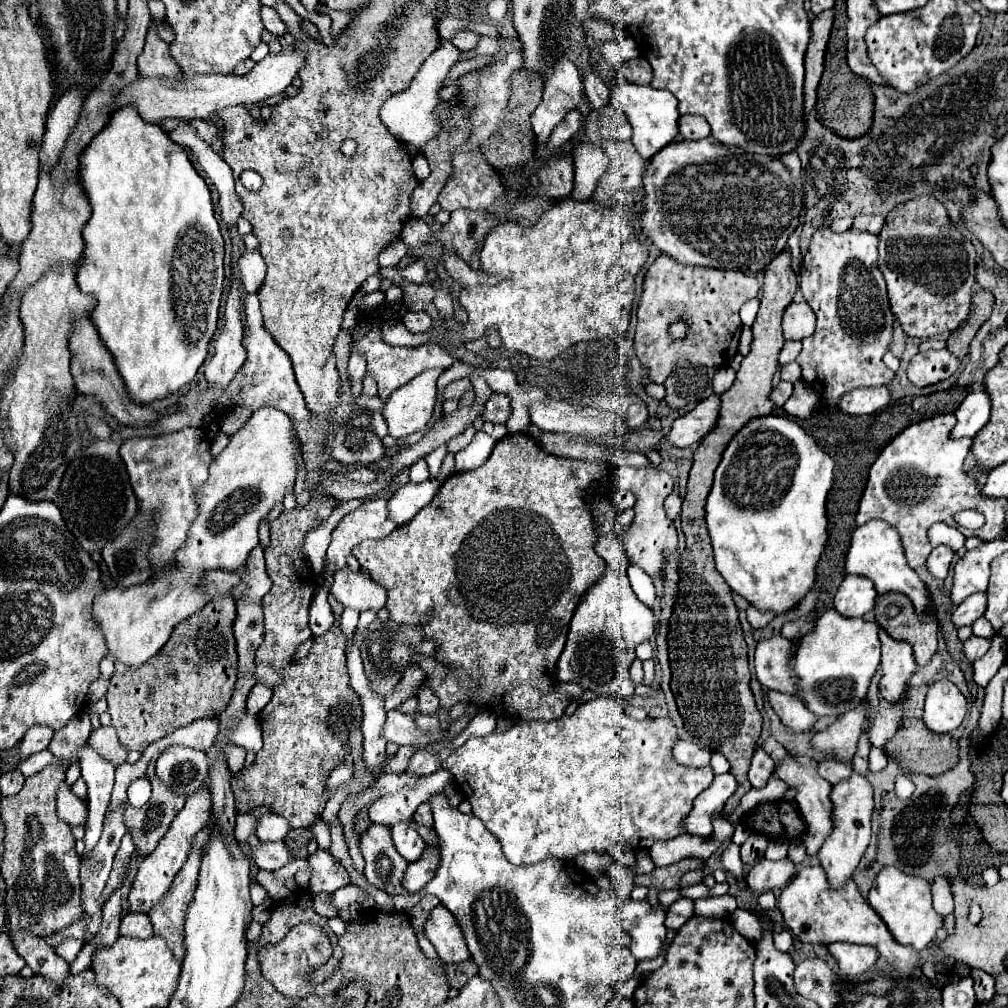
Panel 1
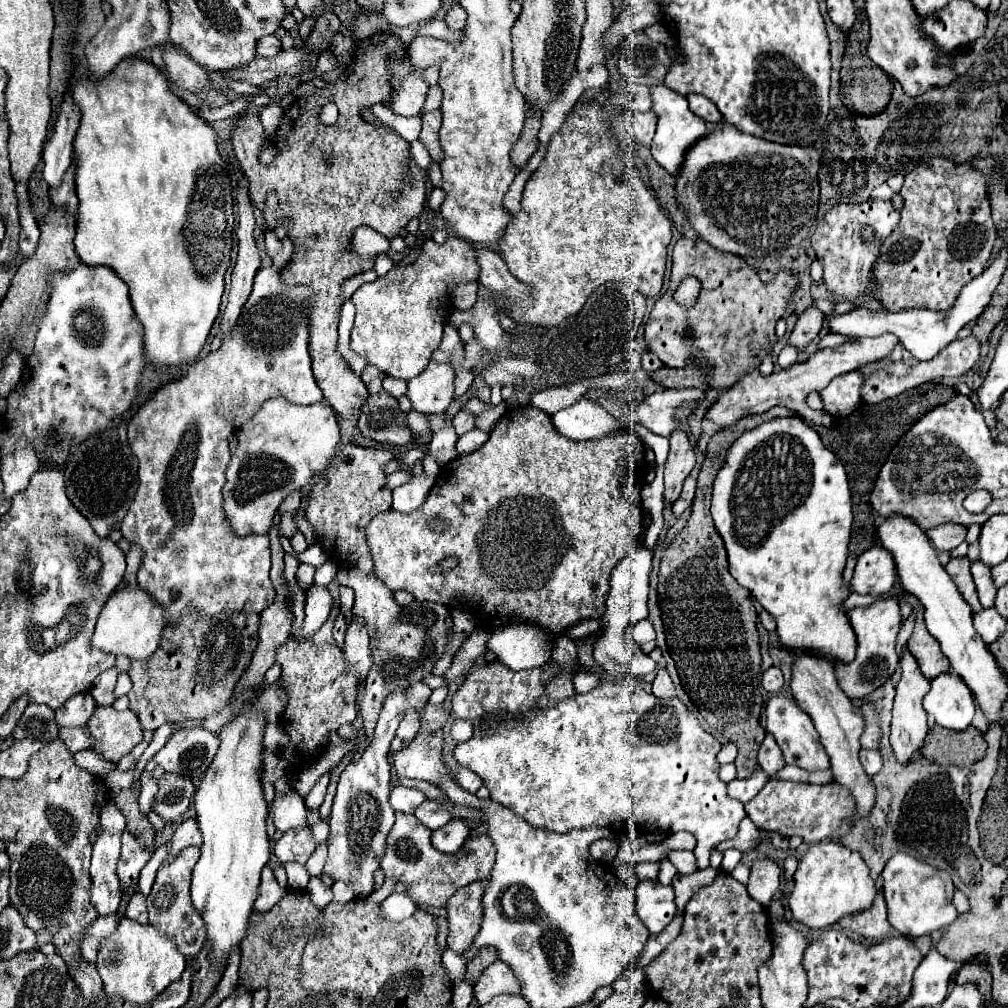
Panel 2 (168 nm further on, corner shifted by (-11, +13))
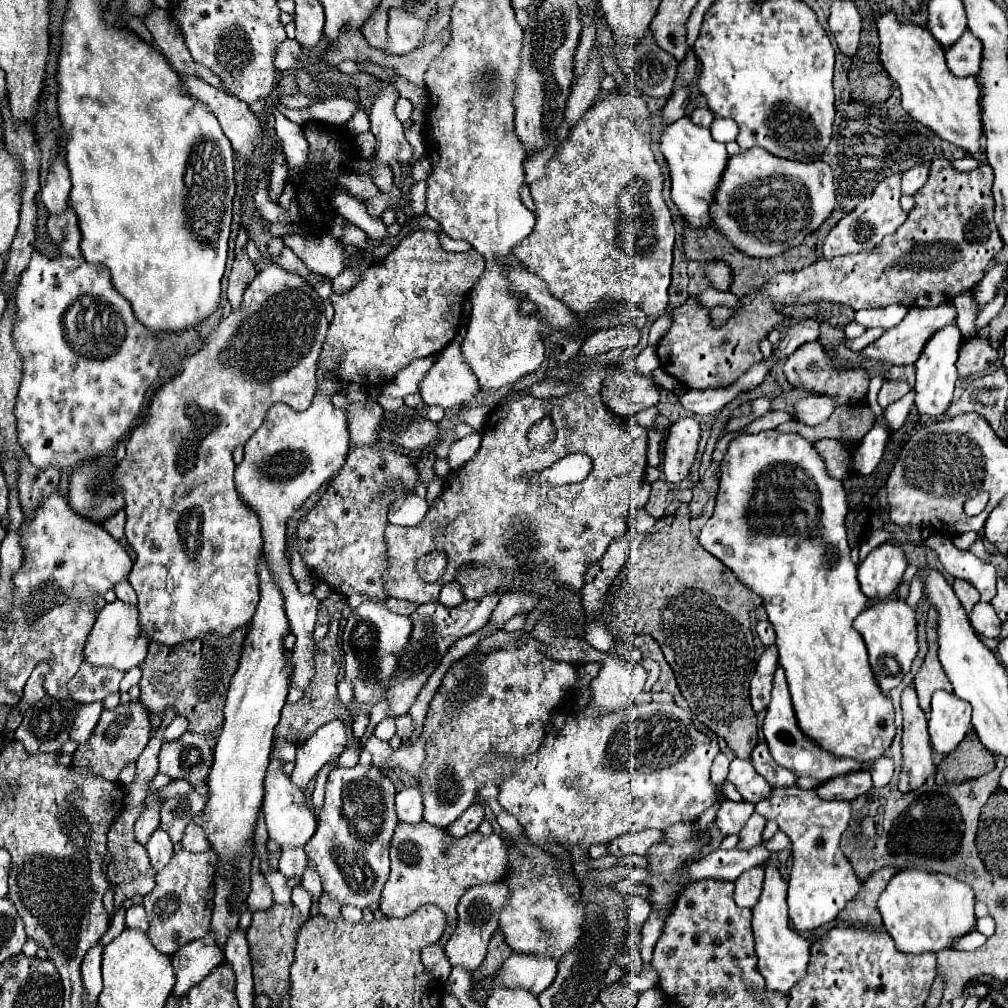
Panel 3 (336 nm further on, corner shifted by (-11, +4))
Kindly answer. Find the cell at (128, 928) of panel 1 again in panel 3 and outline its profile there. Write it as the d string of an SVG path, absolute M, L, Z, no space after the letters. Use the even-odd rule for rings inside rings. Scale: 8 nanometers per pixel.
M132 905L126 911L126 927L148 931L148 919L146 919L146 911L142 905Z

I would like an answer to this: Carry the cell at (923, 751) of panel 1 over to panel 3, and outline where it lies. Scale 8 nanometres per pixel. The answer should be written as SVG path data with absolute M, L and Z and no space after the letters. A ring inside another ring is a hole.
M970 731L966 739L936 765L936 781L966 781L986 775L992 769L994 755L980 743L980 739L976 739L976 733Z

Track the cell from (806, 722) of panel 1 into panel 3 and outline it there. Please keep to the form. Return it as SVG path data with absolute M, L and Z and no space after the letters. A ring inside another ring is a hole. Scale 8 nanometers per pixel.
M770 645L770 647L766 647L764 655L760 657L760 661L756 665L756 673L750 681L750 699L752 699L752 707L756 711L762 711L772 699L776 665L778 665L776 645Z

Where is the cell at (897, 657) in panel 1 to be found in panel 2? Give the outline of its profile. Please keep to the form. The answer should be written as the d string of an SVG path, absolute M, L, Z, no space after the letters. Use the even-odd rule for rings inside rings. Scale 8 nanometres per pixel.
M906 650L904 658L900 660L902 666L902 676L900 682L896 684L896 700L894 700L894 710L892 710L892 734L890 734L890 744L894 748L896 760L900 764L908 764L916 758L920 748L924 746L924 738L928 734L928 722L926 722L926 712L922 708L922 698L930 690L930 680L926 682L924 674L920 672L920 666L916 658Z

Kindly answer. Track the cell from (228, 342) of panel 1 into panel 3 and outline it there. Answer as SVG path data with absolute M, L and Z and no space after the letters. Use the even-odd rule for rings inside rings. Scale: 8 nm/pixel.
M240 227L238 239L236 239L236 261L232 265L232 271L228 277L228 289L226 289L232 309L240 307L244 287L248 287L252 283L252 279L256 277L254 263L250 261L248 253L246 253L246 243L248 243L248 231L246 231L246 227Z

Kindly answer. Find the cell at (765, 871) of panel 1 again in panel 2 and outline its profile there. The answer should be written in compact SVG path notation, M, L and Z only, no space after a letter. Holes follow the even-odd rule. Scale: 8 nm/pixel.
M764 858L756 860L750 868L750 880L748 880L748 894L762 906L768 906L772 896L778 892L780 886L780 868L774 860Z

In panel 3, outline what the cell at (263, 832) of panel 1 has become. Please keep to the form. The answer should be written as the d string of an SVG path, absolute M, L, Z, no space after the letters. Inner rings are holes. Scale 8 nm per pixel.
M272 753L272 763L268 765L268 779L264 781L264 819L268 827L270 839L274 839L282 849L284 847L304 847L312 835L316 833L316 817L310 811L306 797L300 787L296 787L284 773L282 773L282 763L276 759Z

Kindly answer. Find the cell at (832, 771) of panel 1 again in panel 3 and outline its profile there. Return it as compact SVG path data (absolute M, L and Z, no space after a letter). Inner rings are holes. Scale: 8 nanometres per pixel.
M882 755L878 759L872 761L870 765L870 775L872 775L872 781L874 781L874 787L884 787L890 779L892 779L892 773L894 773L894 765L892 765L892 759Z

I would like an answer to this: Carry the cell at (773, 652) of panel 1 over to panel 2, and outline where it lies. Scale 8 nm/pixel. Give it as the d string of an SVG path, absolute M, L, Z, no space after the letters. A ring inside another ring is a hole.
M796 654L792 656L792 694L800 708L810 714L824 750L828 750L828 756L832 760L832 772L834 780L842 786L846 786L852 796L856 798L856 814L850 818L862 818L868 816L872 806L874 806L874 784L870 776L860 766L858 752L860 752L860 736L864 730L864 720L852 710L850 698L844 694L844 690L838 684L836 672L830 662L824 662L824 658L816 658L812 654Z

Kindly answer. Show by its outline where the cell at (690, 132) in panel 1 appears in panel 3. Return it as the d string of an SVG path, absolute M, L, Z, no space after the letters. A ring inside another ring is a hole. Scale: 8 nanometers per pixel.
M694 109L692 117L690 117L696 125L700 127L710 127L712 121L714 121L714 113L710 109Z

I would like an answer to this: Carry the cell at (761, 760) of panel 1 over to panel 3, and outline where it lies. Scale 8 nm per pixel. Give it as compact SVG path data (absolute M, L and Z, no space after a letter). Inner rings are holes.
M760 741L754 751L752 751L752 763L756 767L756 771L772 785L772 787L790 787L796 783L796 775L792 771L788 771L786 767L778 765L770 751L768 751L768 745L764 741Z

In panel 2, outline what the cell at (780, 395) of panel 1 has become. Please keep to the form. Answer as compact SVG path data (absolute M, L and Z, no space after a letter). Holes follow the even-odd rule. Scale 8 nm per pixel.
M882 334L876 338L858 338L854 342L844 342L842 346L836 348L824 348L818 350L814 356L810 356L806 362L794 364L788 370L780 370L768 378L760 376L758 370L750 372L746 378L742 378L738 384L734 384L728 392L720 394L716 404L706 412L706 418L720 424L720 426L732 426L734 422L738 422L740 418L748 416L748 414L762 414L774 406L786 406L790 410L796 410L804 420L810 420L818 426L826 426L830 428L833 425L833 417L824 412L824 410L810 410L810 408L802 408L804 406L804 398L810 392L820 392L824 386L828 386L828 382L840 374L852 372L862 368L864 364L882 360L886 356L890 356L890 352L894 350L894 346L900 344L900 338L894 334Z

